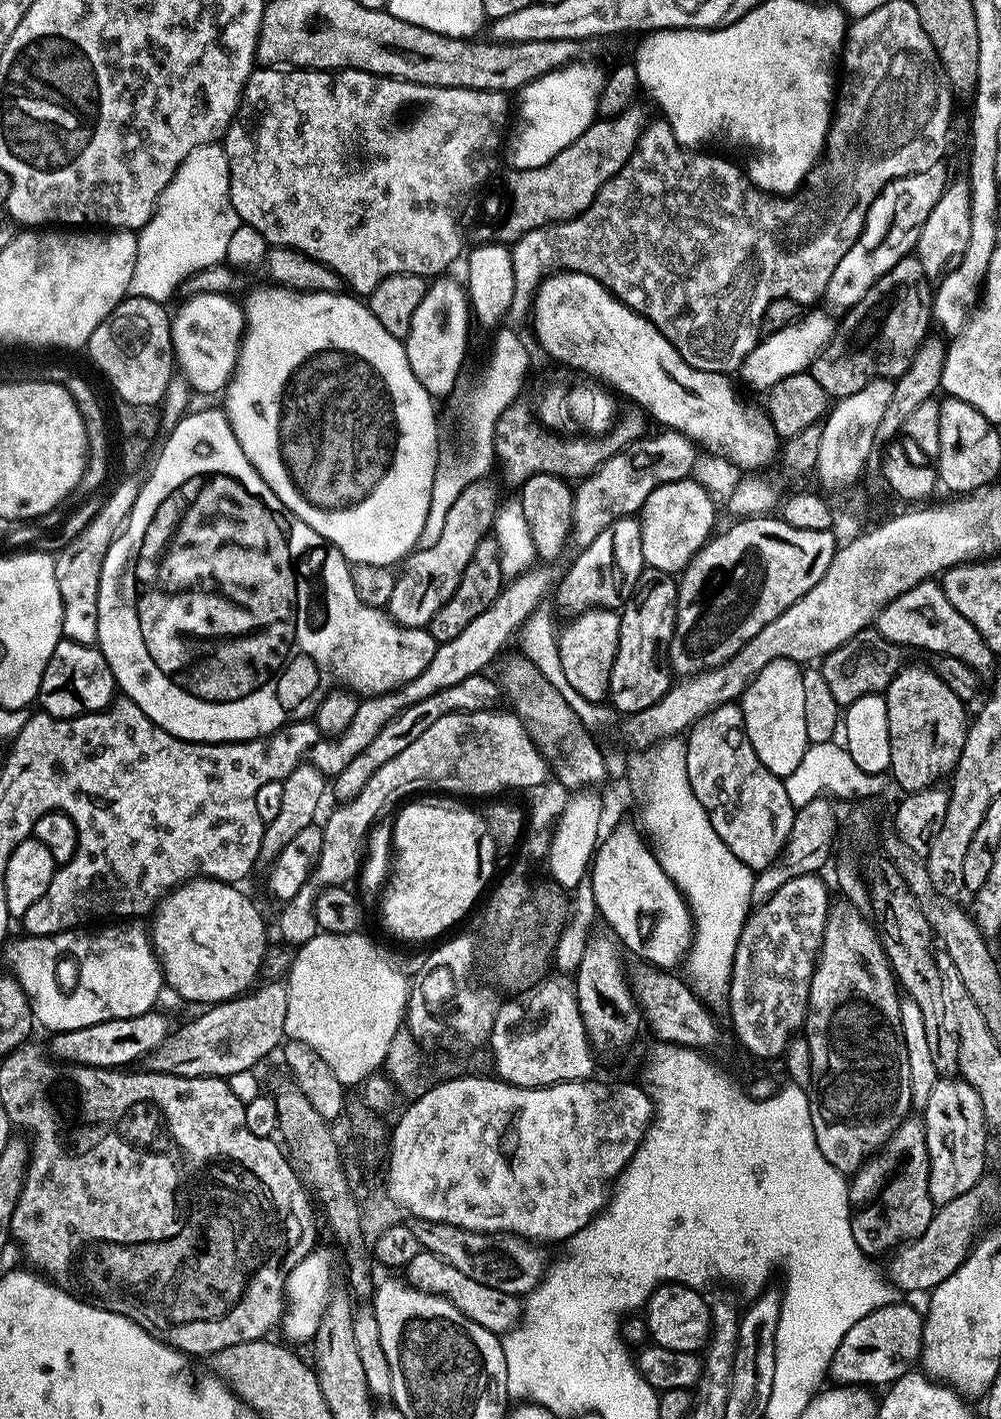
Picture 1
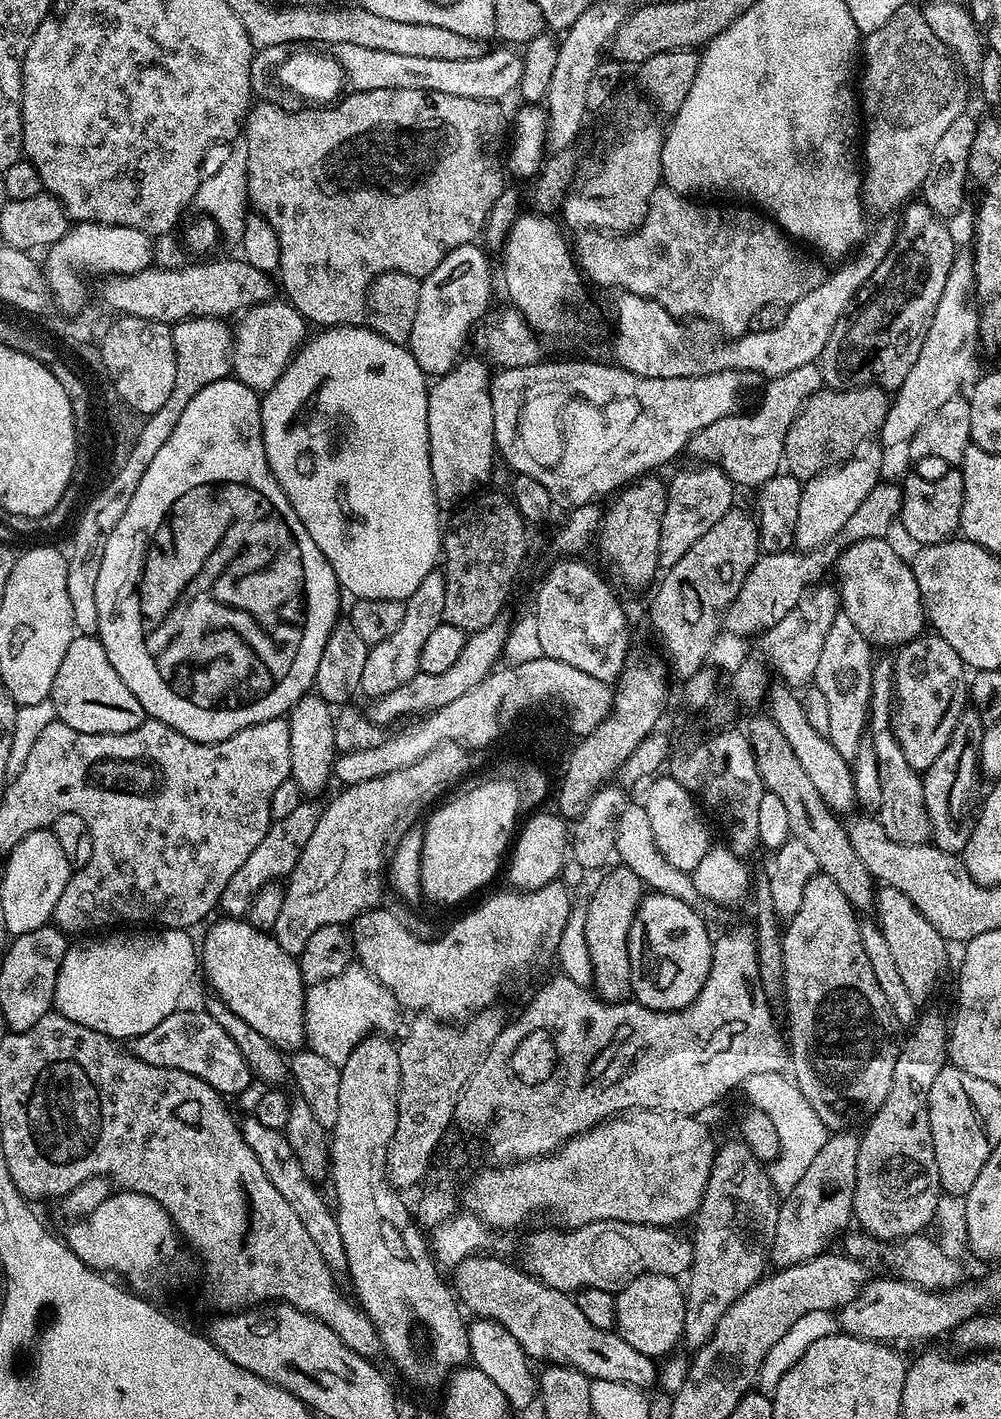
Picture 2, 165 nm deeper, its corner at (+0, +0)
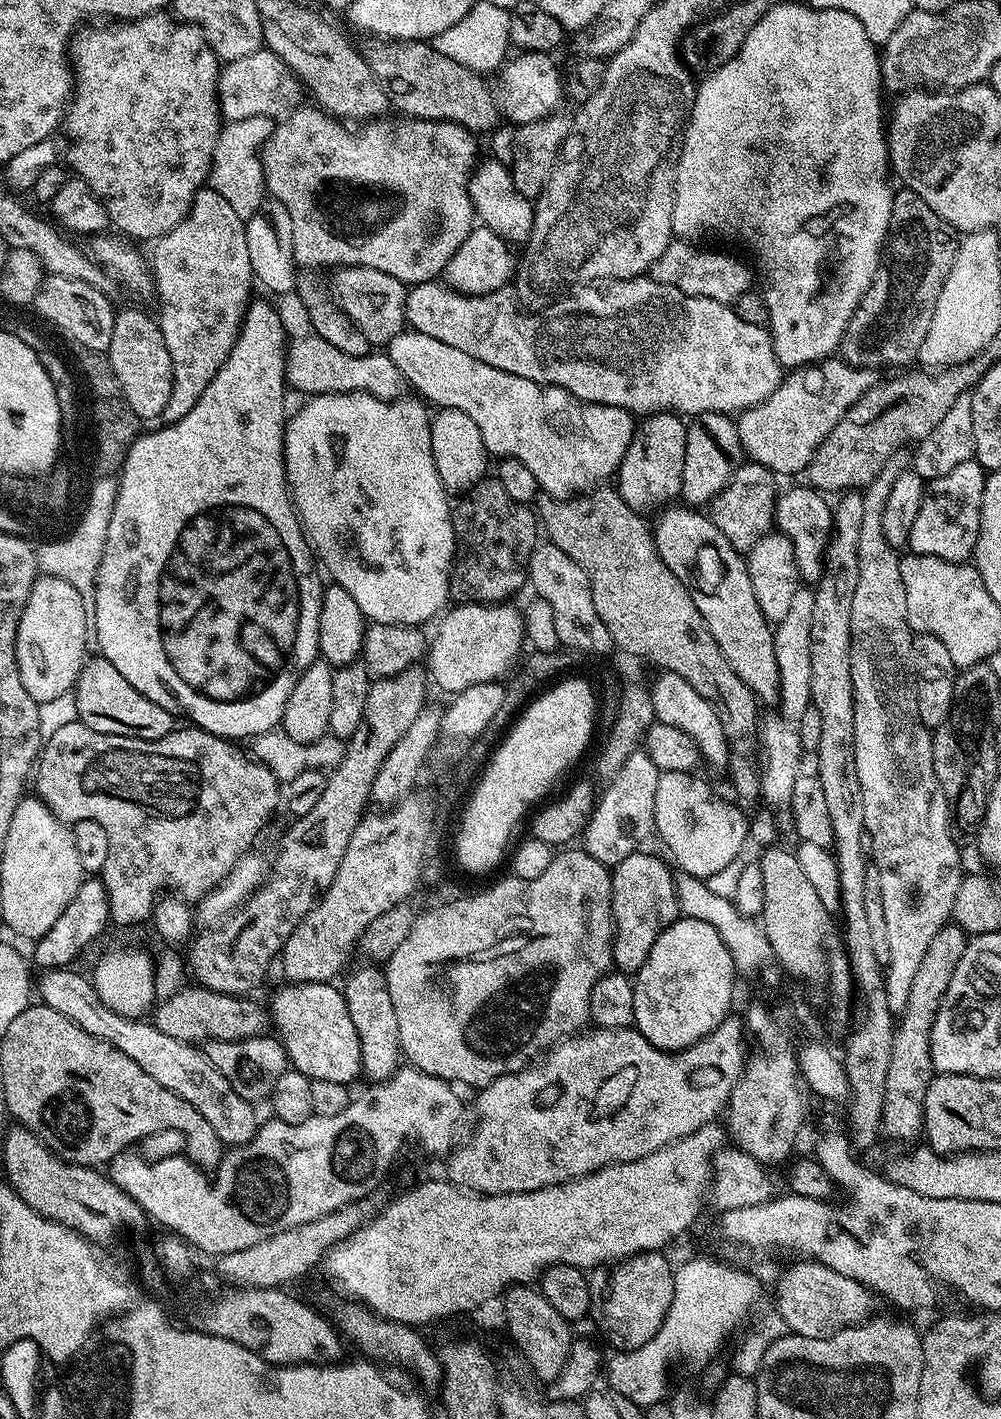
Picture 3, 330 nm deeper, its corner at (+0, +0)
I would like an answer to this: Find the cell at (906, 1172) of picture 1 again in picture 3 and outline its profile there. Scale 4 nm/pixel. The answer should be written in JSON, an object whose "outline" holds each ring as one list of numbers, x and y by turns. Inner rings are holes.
{"outline":[[954,922,944,924,942,930,934,934,912,980,904,1011,895,1021,890,1046,890,1070,886,1070,886,1098,882,1106,882,1132,892,1140,916,1142,919,1141,916,1139,921,1139,926,1090,934,1075,930,1034,934,1030,938,1006,942,1006,942,998,946,994,946,986,950,986,950,978,954,978,954,970,958,970,958,962,962,962,962,954,966,954,969,939,969,933]]}

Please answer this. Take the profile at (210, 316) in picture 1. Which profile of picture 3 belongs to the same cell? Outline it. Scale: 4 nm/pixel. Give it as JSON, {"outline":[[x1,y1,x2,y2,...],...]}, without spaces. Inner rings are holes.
{"outline":[[315,334,300,336,286,348,284,379,289,389,297,388,312,396,321,396,325,392,368,392,379,400,394,400,405,391,404,376,390,362,387,351,373,350,367,356,342,354,338,346,326,342,326,338]]}

